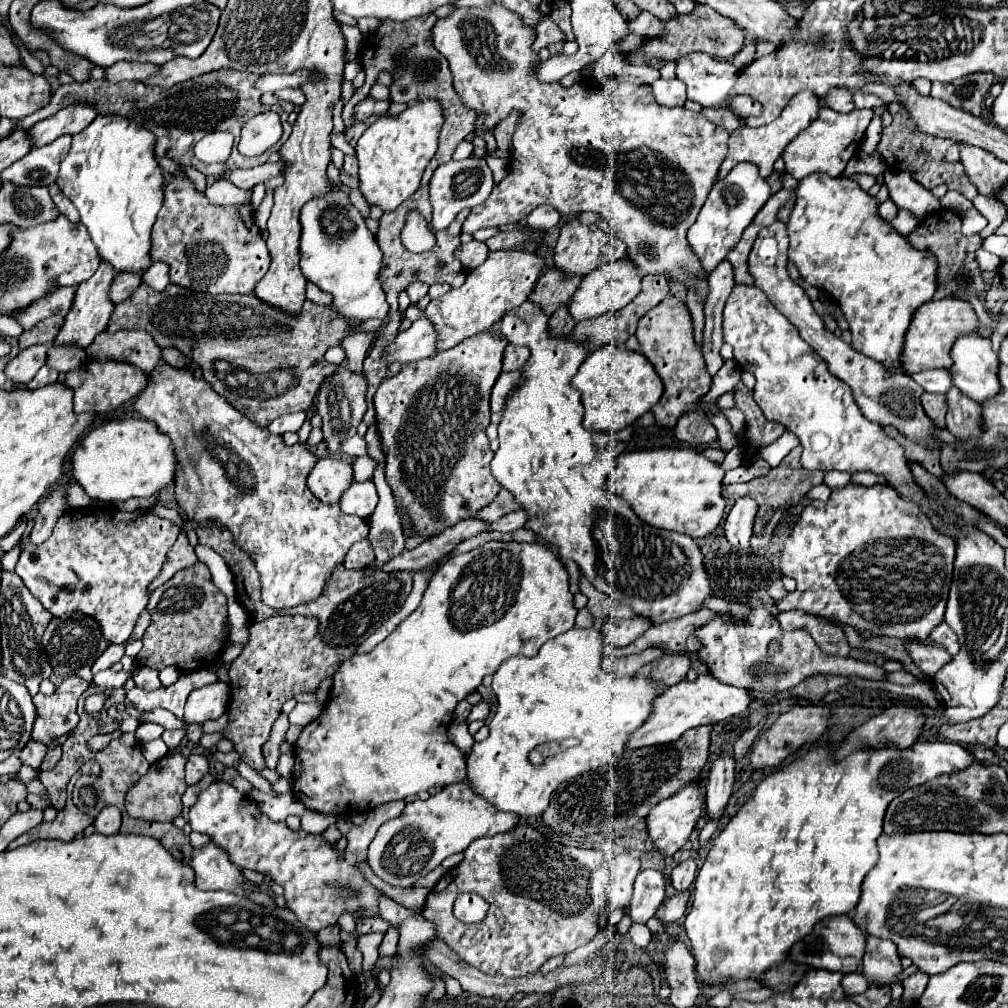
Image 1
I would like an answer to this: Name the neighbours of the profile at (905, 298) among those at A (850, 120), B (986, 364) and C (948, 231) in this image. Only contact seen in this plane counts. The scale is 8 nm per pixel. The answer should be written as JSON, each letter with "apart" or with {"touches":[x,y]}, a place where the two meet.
{"A":{"touches":[821,173]},"B":"apart","C":{"touches":[936,258]}}

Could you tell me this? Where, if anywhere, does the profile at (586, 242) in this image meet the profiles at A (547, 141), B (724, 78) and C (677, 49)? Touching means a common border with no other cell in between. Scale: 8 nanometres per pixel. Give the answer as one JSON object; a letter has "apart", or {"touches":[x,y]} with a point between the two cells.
{"A":{"touches":[591,211]},"B":"apart","C":"apart"}

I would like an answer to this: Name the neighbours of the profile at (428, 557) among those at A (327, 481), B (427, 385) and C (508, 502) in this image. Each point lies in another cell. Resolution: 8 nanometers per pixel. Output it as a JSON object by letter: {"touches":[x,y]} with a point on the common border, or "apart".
{"A":"apart","B":{"touches":[448,527]},"C":{"touches":[483,519]}}

